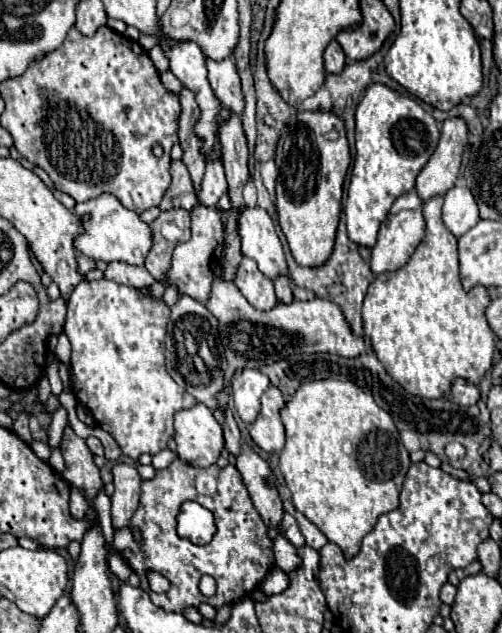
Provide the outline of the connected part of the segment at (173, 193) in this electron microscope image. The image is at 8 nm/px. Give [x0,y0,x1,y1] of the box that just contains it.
[159,160,199,210]

